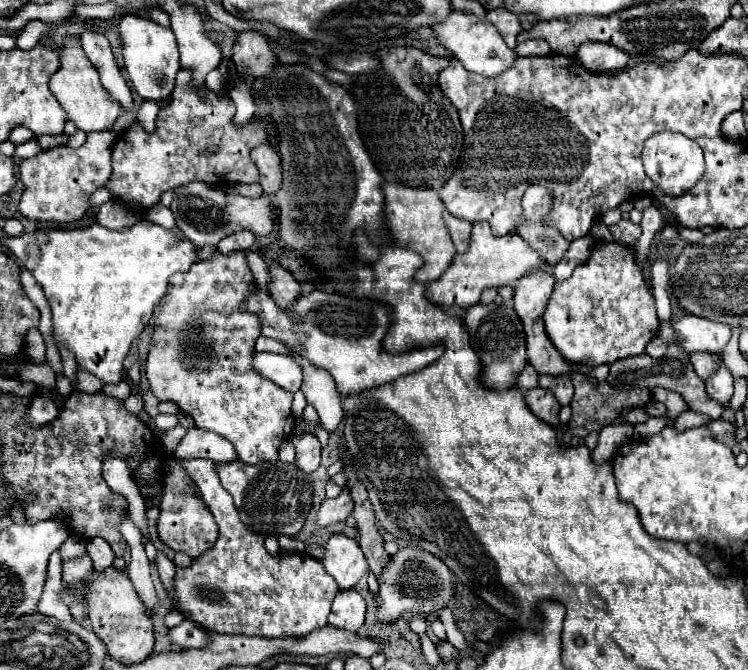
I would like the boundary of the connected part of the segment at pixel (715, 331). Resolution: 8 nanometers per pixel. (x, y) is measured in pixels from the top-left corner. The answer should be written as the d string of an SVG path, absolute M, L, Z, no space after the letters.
M685 314L673 322L673 328L677 332L677 342L685 352L721 352L729 338L731 338L731 326L725 326L721 322L713 322L701 316Z

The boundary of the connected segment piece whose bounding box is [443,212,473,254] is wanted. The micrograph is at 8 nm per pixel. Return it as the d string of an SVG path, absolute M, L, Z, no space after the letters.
M445 212L443 218L445 218L445 224L447 224L449 232L451 232L451 238L453 238L455 246L457 246L457 252L459 254L465 254L467 252L467 246L469 246L473 224L467 222L467 220L459 220L459 218L451 216L449 212Z

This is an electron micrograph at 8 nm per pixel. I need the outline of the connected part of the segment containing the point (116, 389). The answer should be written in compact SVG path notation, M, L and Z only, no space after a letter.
M119 382L117 386L103 386L103 392L105 394L115 394L117 398L121 398L121 400L125 400L129 394L131 394L131 386L127 384L127 382Z

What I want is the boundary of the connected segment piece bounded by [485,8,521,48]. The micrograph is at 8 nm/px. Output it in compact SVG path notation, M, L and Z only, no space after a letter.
M495 8L495 10L489 10L485 18L487 18L487 22L491 22L497 28L497 32L501 34L501 38L505 40L505 44L509 48L517 46L515 38L521 32L521 26L519 26L519 20L513 12L509 12L505 8Z

